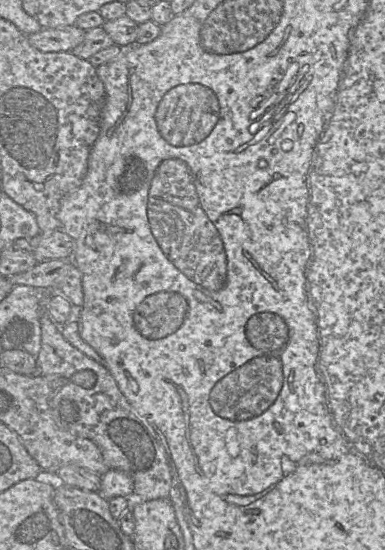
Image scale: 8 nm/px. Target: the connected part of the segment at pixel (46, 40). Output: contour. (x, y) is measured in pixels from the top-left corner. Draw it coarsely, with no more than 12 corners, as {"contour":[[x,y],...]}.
{"contour":[[76,25],[28,35],[42,52],[70,52],[85,31]]}

